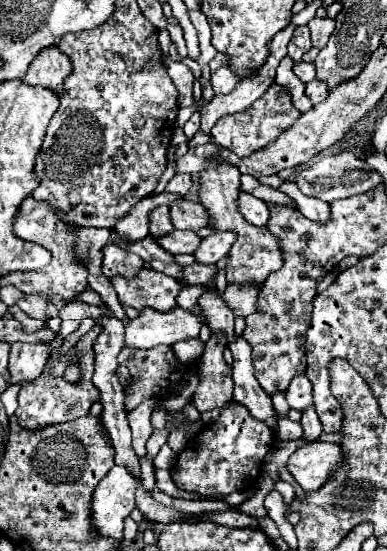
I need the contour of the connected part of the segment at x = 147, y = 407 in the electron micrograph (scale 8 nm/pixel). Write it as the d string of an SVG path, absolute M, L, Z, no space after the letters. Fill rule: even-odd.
M155 399L143 401L137 409L128 413L128 421L131 431L133 431L133 449L135 453L143 459L147 455L146 443L149 435L153 433L151 427L151 413L157 407Z

